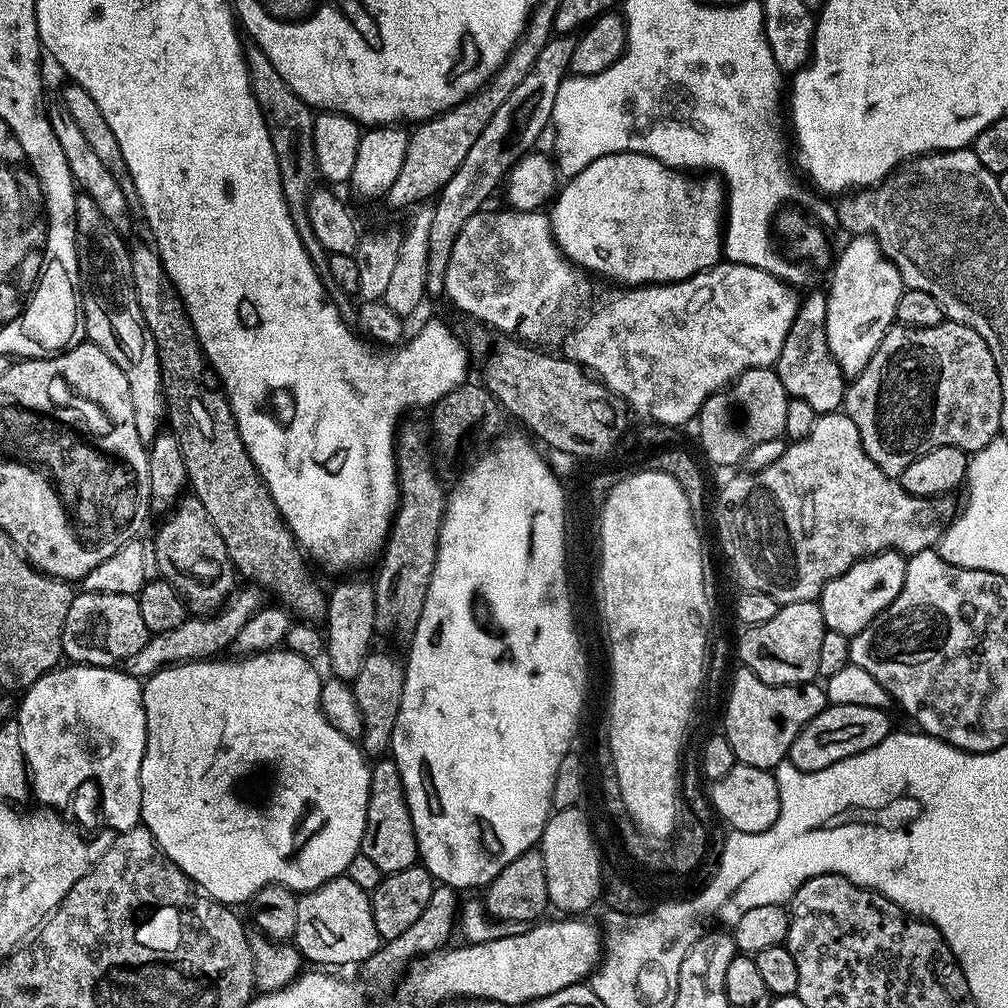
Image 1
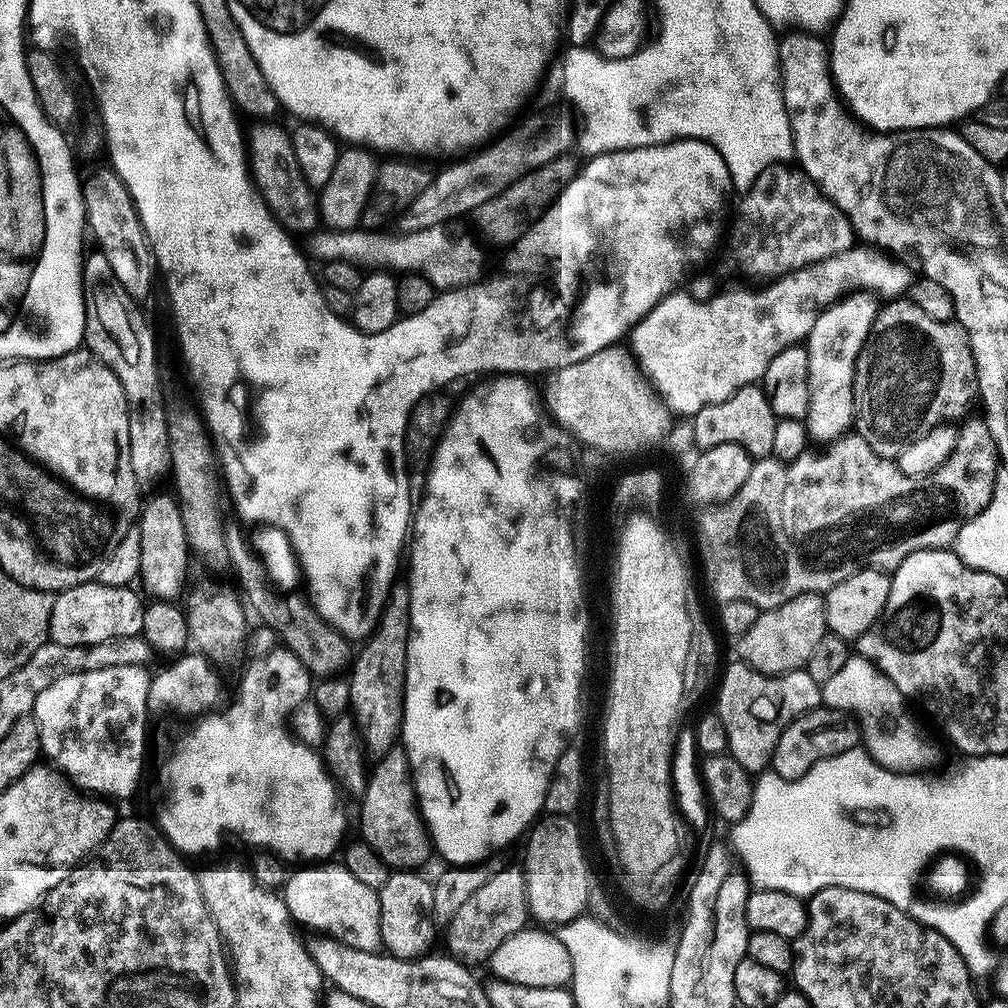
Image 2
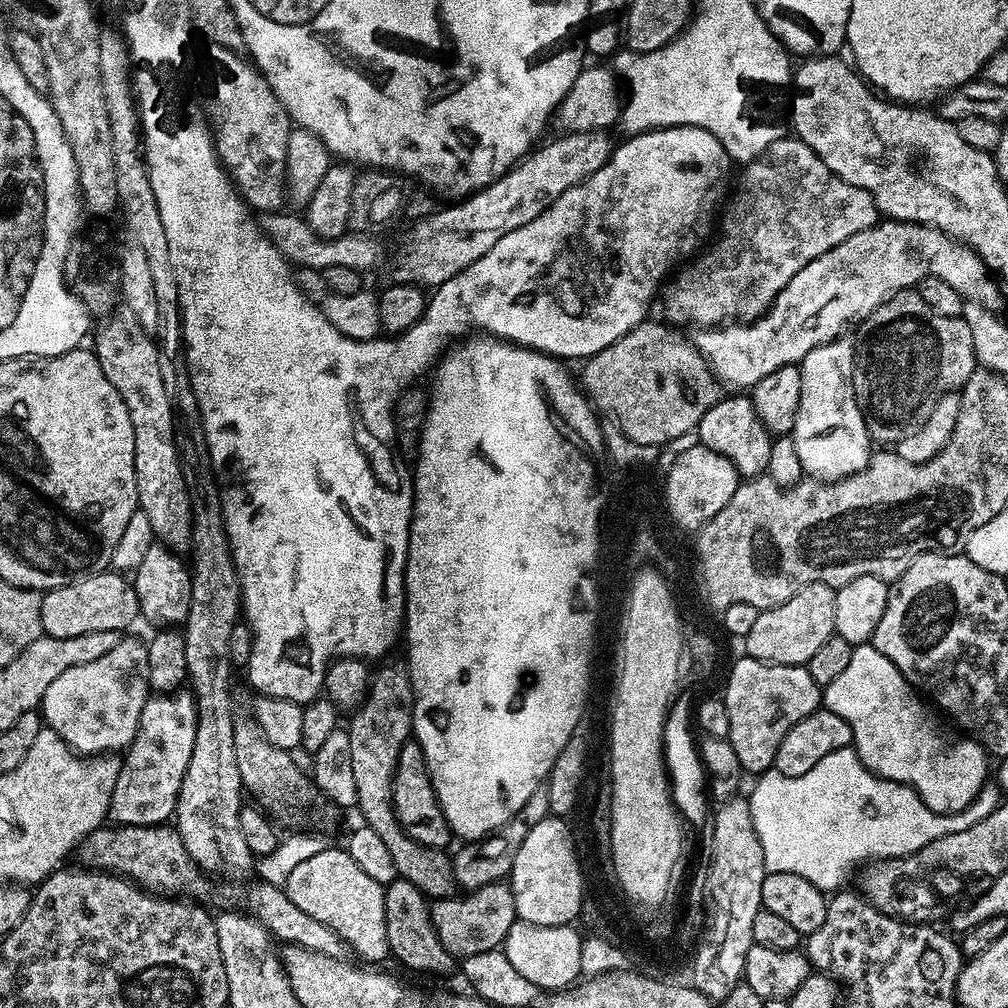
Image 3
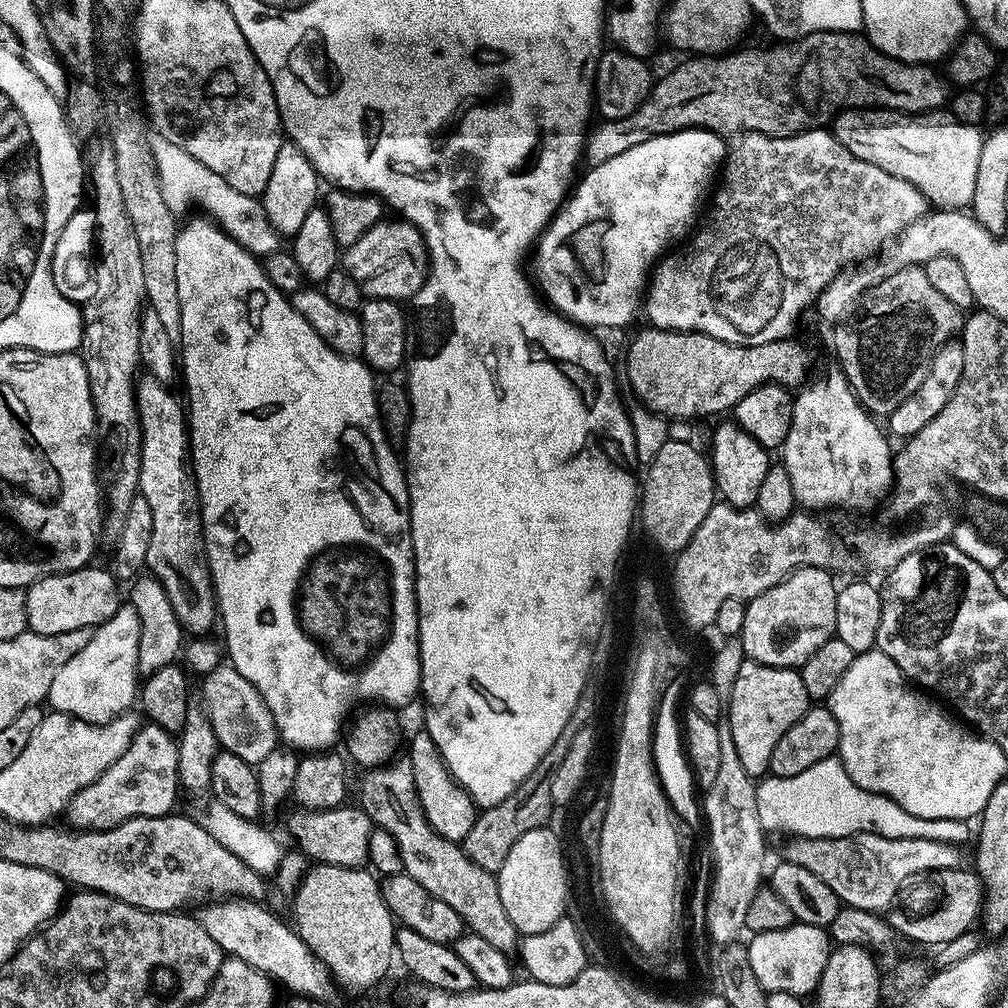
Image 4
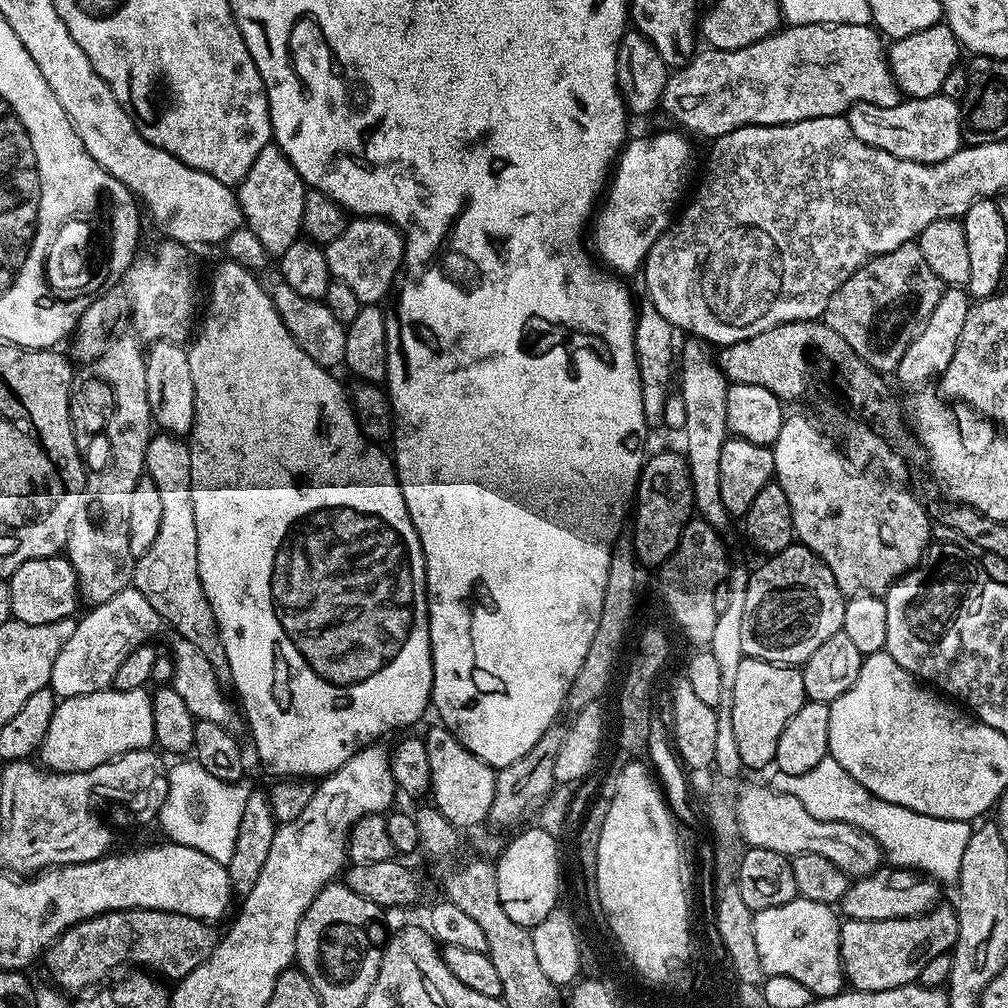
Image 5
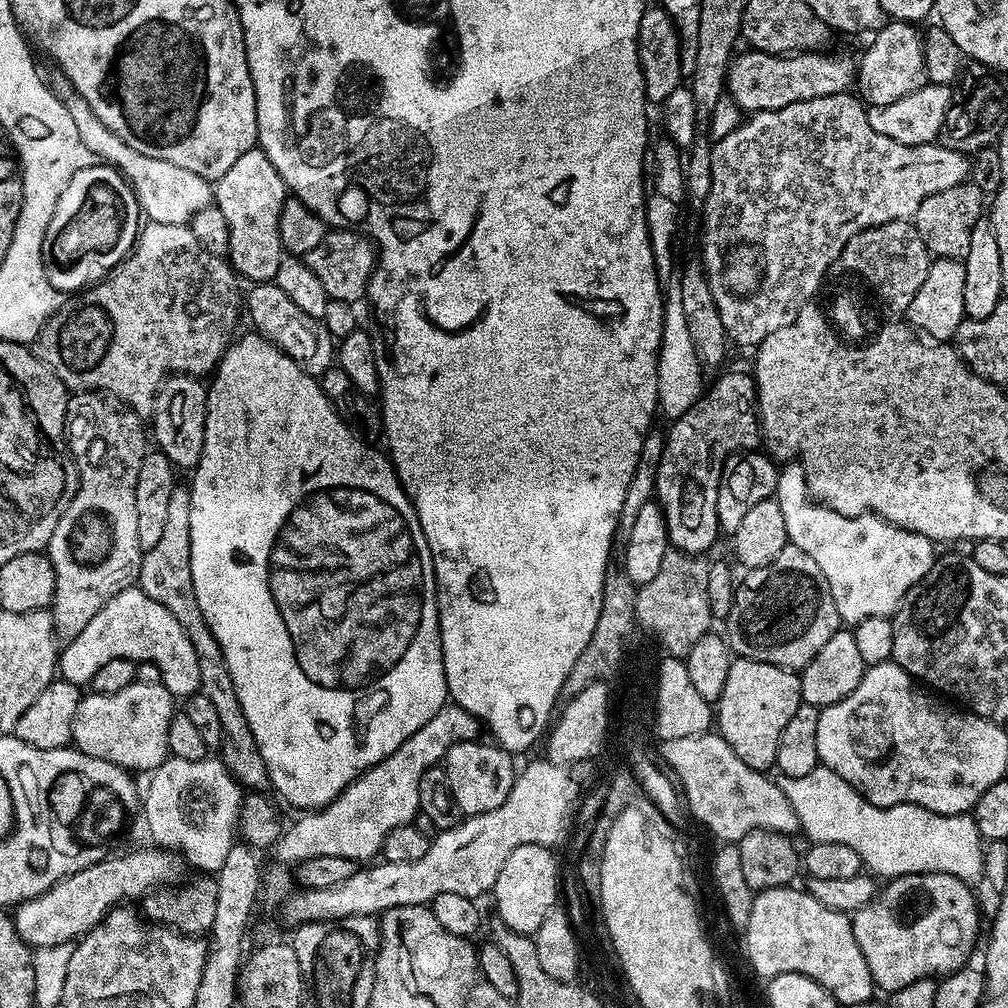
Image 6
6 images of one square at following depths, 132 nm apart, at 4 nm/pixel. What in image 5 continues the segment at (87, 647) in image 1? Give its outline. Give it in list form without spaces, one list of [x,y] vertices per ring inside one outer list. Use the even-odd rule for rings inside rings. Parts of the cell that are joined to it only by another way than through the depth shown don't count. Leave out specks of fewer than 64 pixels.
[[[57,554],[46,558],[30,558],[30,562],[22,562],[22,566],[14,570],[14,574],[8,577],[6,583],[10,594],[11,619],[13,620],[26,622],[30,626],[42,626],[46,622],[58,622],[67,616],[77,615],[76,604],[81,603],[80,587],[76,581],[74,566],[68,561],[67,555]]]

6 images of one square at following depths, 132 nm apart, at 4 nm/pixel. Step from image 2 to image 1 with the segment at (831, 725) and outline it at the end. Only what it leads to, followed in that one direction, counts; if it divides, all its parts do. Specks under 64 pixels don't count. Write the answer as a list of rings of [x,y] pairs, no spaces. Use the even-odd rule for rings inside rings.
[[[829,703],[822,714],[818,714],[818,718],[811,720],[800,731],[798,738],[794,738],[786,758],[803,772],[813,772],[826,770],[826,766],[834,766],[834,762],[842,762],[851,756],[862,756],[894,731],[894,724],[888,714],[885,709],[874,706]]]

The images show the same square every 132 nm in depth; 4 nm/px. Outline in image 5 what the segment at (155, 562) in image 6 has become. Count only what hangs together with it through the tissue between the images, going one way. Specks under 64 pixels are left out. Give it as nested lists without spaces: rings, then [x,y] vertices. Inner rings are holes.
[[[156,434],[148,441],[148,449],[144,455],[144,470],[147,476],[154,478],[154,486],[158,486],[158,495],[162,497],[162,523],[158,529],[158,538],[150,545],[150,550],[135,561],[132,569],[132,584],[158,610],[161,621],[168,624],[177,633],[179,639],[193,644],[201,652],[206,662],[214,666],[216,677],[222,682],[232,679],[232,671],[226,658],[226,646],[222,642],[222,634],[218,630],[218,622],[214,618],[214,610],[210,610],[210,602],[206,598],[206,590],[202,590],[202,578],[198,574],[198,526],[194,522],[194,502],[192,501],[192,479],[190,478],[190,447],[181,437],[171,434]]]

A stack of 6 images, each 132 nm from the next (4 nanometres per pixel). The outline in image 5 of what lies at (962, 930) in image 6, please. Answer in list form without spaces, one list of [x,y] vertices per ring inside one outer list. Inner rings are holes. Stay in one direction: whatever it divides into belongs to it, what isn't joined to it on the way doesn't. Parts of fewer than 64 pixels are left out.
[[[933,906],[921,916],[890,918],[886,922],[858,922],[845,919],[840,925],[840,961],[844,967],[844,979],[855,991],[877,992],[894,990],[903,984],[919,981],[922,968],[932,958],[947,953],[956,943],[958,918],[951,907]]]

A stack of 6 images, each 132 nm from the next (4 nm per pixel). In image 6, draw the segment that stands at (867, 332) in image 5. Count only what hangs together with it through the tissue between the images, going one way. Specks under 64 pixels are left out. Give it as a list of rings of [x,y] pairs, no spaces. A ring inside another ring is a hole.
[[[891,220],[854,234],[850,242],[846,242],[838,264],[861,276],[894,311],[904,314],[910,302],[914,302],[914,294],[918,294],[932,262],[933,257],[926,242],[922,242],[922,234],[918,234],[915,223],[912,220]]]

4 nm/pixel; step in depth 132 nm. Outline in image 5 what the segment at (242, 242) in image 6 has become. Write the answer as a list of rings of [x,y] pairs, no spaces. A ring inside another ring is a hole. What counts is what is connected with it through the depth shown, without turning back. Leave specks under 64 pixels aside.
[[[276,143],[264,147],[262,154],[254,158],[254,166],[246,174],[246,178],[238,186],[240,215],[243,223],[262,242],[269,257],[278,258],[289,246],[302,236],[302,206],[306,185],[294,170],[290,158],[282,154]]]

